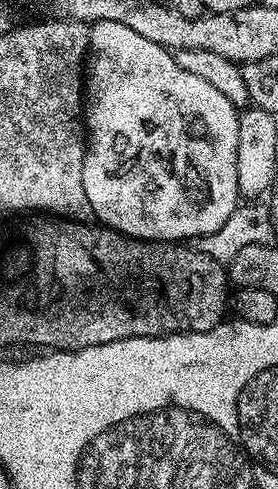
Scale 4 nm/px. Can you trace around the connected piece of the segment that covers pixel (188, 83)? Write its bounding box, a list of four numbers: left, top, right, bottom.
[82,20,240,243]

